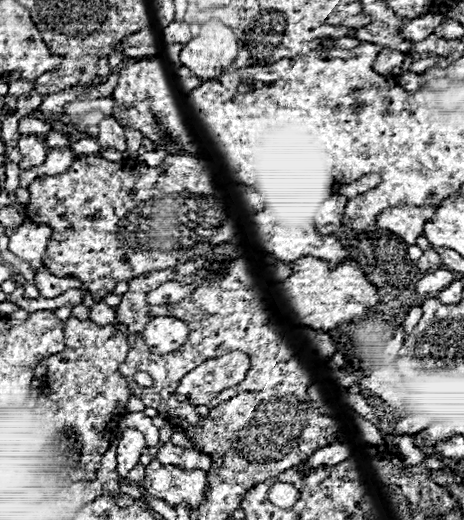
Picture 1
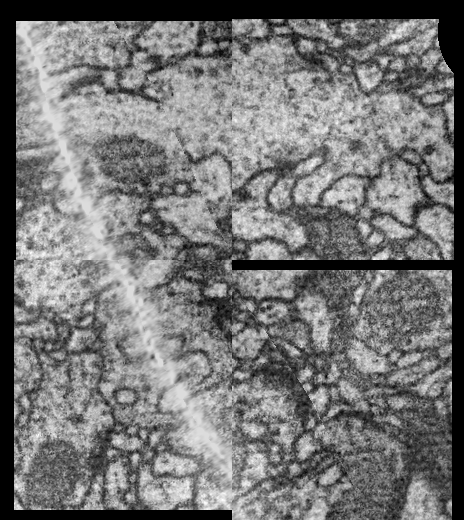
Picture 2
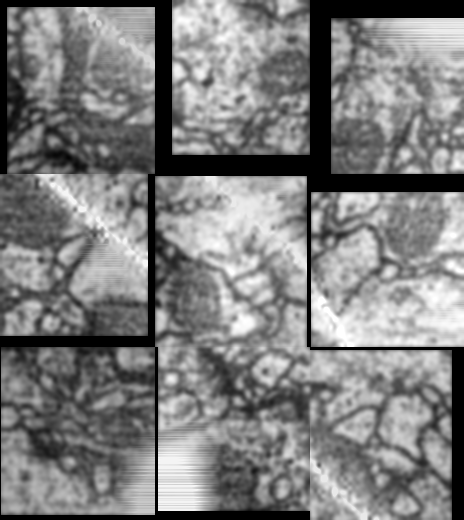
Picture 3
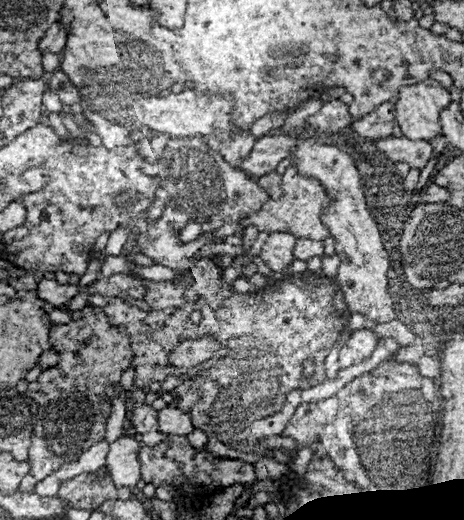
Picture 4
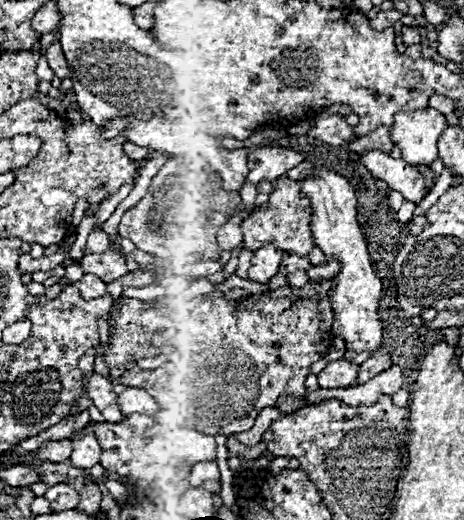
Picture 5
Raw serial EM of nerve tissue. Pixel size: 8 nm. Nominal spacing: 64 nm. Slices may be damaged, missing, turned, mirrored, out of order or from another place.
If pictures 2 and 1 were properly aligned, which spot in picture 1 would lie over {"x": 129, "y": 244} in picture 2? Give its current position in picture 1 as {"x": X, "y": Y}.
{"x": 191, "y": 207}

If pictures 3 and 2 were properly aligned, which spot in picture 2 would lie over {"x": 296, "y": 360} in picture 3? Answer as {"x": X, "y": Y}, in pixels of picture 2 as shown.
{"x": 258, "y": 301}

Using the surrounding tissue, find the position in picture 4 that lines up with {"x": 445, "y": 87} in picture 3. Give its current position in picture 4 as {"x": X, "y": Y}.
{"x": 145, "y": 349}

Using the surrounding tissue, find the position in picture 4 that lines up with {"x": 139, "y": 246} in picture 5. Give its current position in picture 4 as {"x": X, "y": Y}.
{"x": 158, "y": 264}

